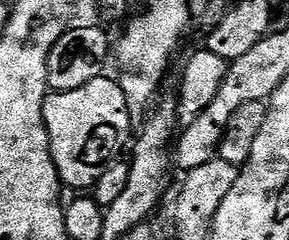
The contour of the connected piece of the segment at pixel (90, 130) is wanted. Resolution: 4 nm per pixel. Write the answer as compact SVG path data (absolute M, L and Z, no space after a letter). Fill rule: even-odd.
M102 74L99 78L87 82L87 86L79 86L79 90L50 91L43 106L43 122L47 126L51 154L62 185L66 189L93 190L111 161L120 157L122 155L120 152L124 148L126 151L131 133L134 131L132 119L134 120L134 117L127 106L125 91L116 79L108 80L108 75Z

